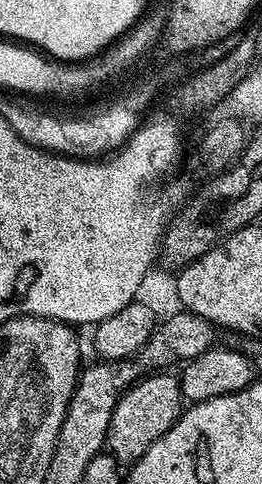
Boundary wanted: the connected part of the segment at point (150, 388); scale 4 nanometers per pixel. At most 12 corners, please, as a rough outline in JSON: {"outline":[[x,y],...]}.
{"outline":[[144,375],[115,403],[106,447],[140,460],[183,415],[178,375]]}

